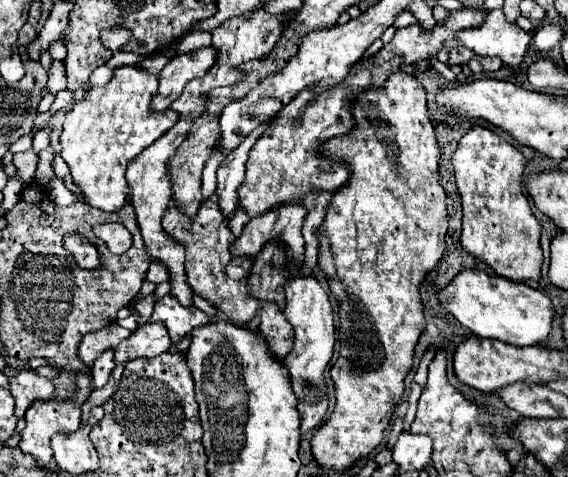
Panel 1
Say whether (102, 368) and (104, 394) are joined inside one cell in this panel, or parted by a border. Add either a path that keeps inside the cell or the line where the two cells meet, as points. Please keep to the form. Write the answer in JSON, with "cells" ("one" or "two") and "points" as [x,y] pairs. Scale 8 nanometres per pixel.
{"cells":"two","points":[[92,388],[101,389],[102,387],[105,387],[108,384],[112,371],[115,369],[115,365]]}

